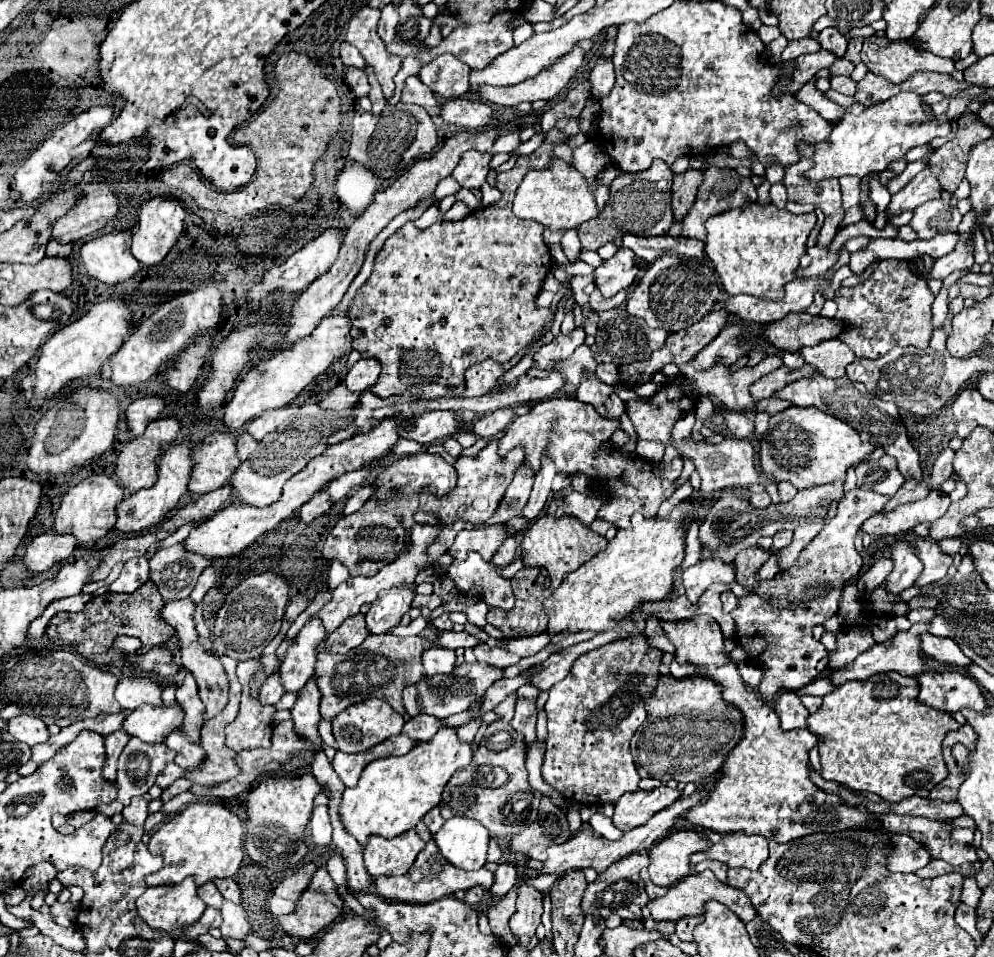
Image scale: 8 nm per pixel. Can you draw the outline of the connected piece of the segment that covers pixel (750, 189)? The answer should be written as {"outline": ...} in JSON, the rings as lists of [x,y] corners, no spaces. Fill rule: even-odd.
{"outline":[[[707,168],[705,174],[703,174],[703,184],[699,186],[699,192],[697,192],[697,200],[695,200],[695,206],[693,210],[685,216],[683,220],[683,228],[681,228],[681,236],[683,238],[695,238],[695,240],[703,240],[703,234],[705,234],[705,220],[711,218],[711,216],[717,216],[721,212],[727,212],[727,210],[733,210],[733,208],[741,208],[749,202],[757,202],[757,192],[755,192],[755,186],[751,182],[751,178],[743,178],[739,176],[735,170],[721,170],[721,168]]]}

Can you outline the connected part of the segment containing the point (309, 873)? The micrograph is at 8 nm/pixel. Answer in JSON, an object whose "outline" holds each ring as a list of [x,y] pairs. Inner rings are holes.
{"outline":[[[315,862],[303,864],[299,870],[295,870],[291,876],[287,876],[287,878],[275,888],[275,896],[281,896],[281,898],[287,898],[287,900],[297,902],[299,896],[309,888],[315,870],[317,870],[317,864],[315,864]]]}

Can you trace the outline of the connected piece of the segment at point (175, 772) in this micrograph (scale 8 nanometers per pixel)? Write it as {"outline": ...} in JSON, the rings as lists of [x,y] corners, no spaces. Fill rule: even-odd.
{"outline":[[[171,762],[171,764],[167,764],[167,768],[163,770],[163,774],[159,774],[157,784],[159,784],[161,788],[167,788],[167,786],[171,786],[175,780],[179,780],[179,778],[183,778],[183,776],[185,776],[185,770],[179,768],[175,762]]]}

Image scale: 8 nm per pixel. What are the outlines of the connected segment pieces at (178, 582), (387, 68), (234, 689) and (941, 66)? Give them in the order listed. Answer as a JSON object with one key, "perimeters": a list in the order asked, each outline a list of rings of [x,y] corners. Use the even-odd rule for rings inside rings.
{"perimeters":[[[[175,544],[159,550],[149,560],[149,578],[155,582],[163,602],[183,600],[191,594],[199,574],[209,564],[211,562],[207,558],[199,558],[199,554],[187,554],[183,544]]],[[[365,6],[361,8],[349,22],[347,28],[347,42],[353,44],[355,48],[359,48],[359,52],[363,54],[363,58],[367,60],[367,64],[373,68],[375,78],[379,80],[379,84],[383,86],[383,94],[389,100],[393,96],[395,90],[395,74],[401,70],[403,58],[389,54],[385,50],[383,40],[377,36],[377,22],[379,22],[381,12]]],[[[221,658],[223,660],[223,666],[227,670],[227,676],[229,676],[229,684],[231,684],[231,690],[229,690],[229,702],[227,706],[223,708],[221,714],[213,716],[211,720],[205,722],[203,726],[203,738],[201,738],[201,746],[205,748],[207,752],[207,762],[203,762],[203,770],[199,770],[199,774],[187,774],[185,778],[189,778],[191,782],[195,784],[201,784],[201,786],[213,786],[213,784],[219,784],[219,782],[227,782],[231,778],[235,778],[237,774],[241,774],[241,768],[237,766],[235,762],[235,756],[237,752],[231,750],[227,744],[225,744],[225,726],[231,724],[237,716],[237,710],[239,710],[239,700],[241,700],[241,692],[243,692],[243,686],[239,686],[239,680],[235,676],[235,668],[237,668],[237,662],[235,660],[229,660],[229,658]]],[[[881,36],[865,38],[863,50],[861,50],[861,60],[869,72],[873,72],[873,74],[877,74],[877,76],[881,76],[893,84],[905,82],[911,74],[915,74],[919,70],[941,72],[941,74],[951,74],[955,70],[955,64],[949,58],[941,58],[941,56],[935,56],[935,54],[925,52],[925,50],[915,50],[915,46],[911,46],[909,42],[893,42],[889,38],[881,38]]]]}

